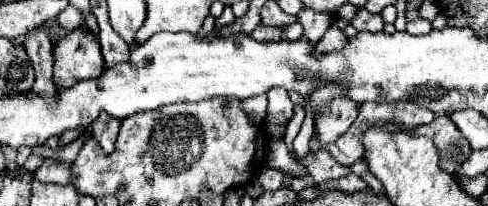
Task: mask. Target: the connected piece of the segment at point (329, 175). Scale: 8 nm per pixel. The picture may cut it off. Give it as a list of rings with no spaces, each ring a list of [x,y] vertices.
[[[318,150],[318,152],[308,152],[306,160],[300,162],[308,174],[314,178],[316,184],[332,180],[332,178],[342,178],[346,174],[350,174],[350,168],[340,166],[338,162],[334,162],[334,158],[326,152],[326,150]]]

